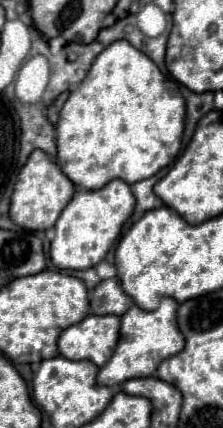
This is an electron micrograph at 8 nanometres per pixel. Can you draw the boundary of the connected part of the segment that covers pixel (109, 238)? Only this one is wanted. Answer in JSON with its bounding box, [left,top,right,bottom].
[50,180,136,270]

